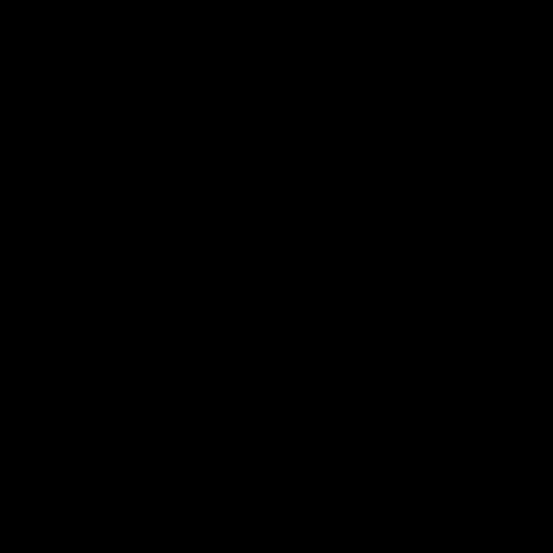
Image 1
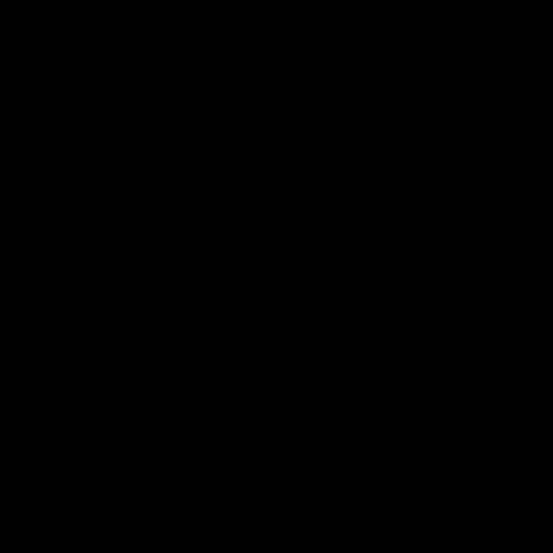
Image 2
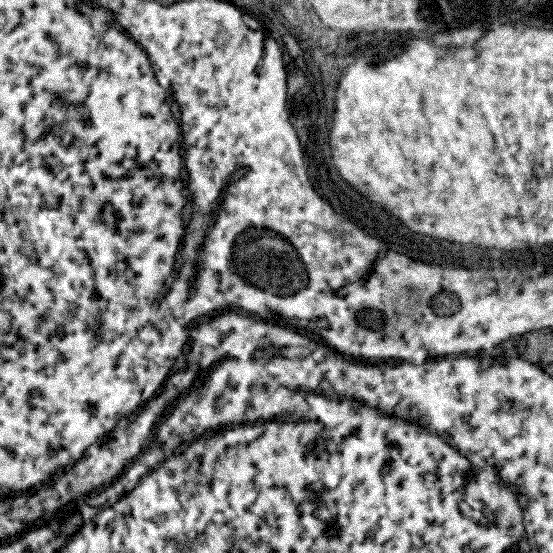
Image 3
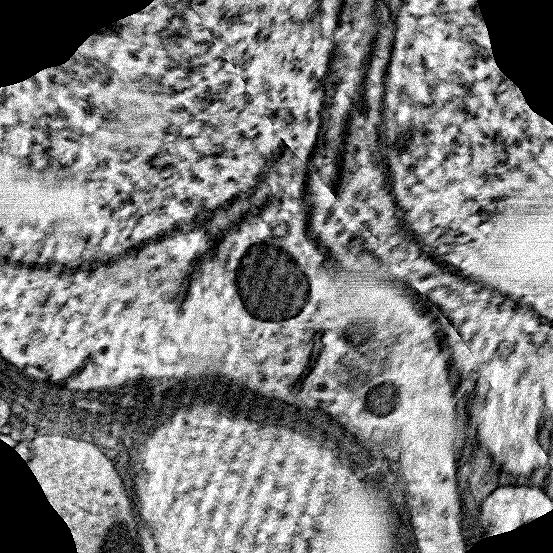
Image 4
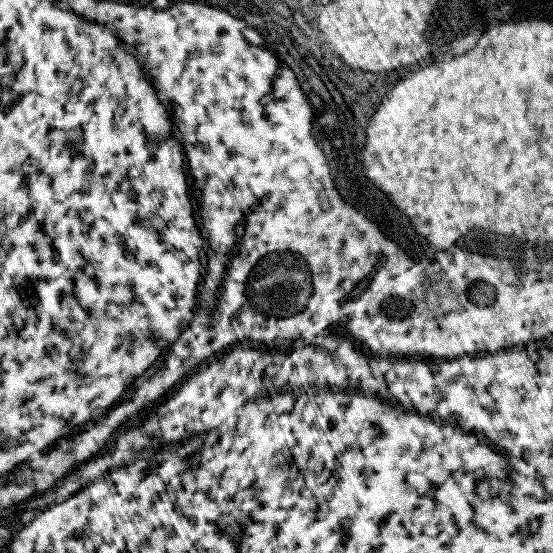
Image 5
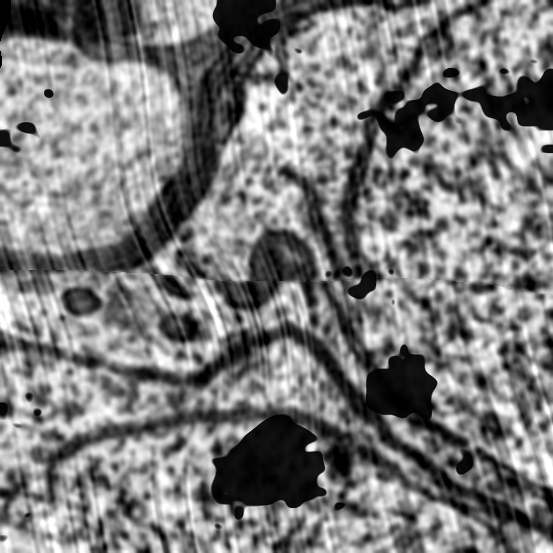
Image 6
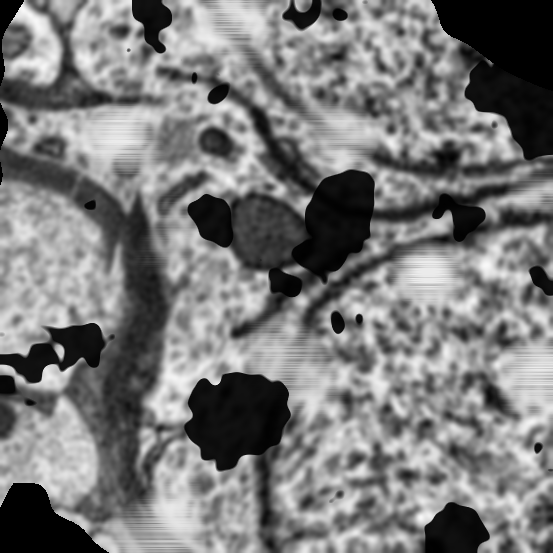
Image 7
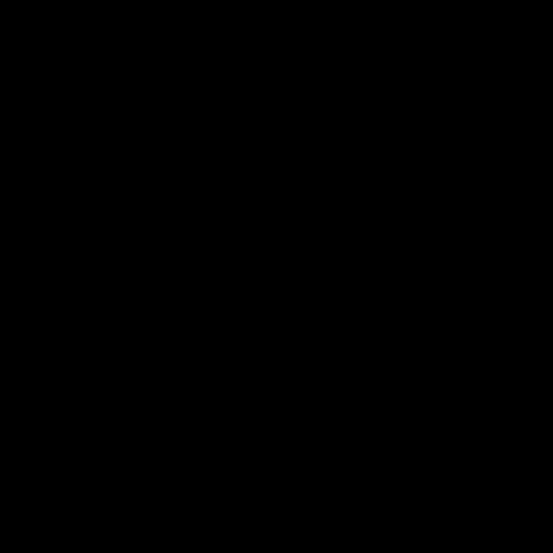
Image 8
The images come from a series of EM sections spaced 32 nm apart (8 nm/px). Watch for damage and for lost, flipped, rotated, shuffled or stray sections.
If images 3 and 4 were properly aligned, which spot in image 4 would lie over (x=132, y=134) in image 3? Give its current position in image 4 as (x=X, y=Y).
(x=98, y=214)

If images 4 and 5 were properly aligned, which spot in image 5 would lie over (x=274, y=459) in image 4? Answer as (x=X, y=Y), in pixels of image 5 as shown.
(x=441, y=212)

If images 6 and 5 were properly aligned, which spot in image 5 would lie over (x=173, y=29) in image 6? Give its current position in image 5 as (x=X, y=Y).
(x=387, y=54)

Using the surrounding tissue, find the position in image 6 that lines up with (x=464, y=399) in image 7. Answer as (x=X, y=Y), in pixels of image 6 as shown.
(x=502, y=269)

